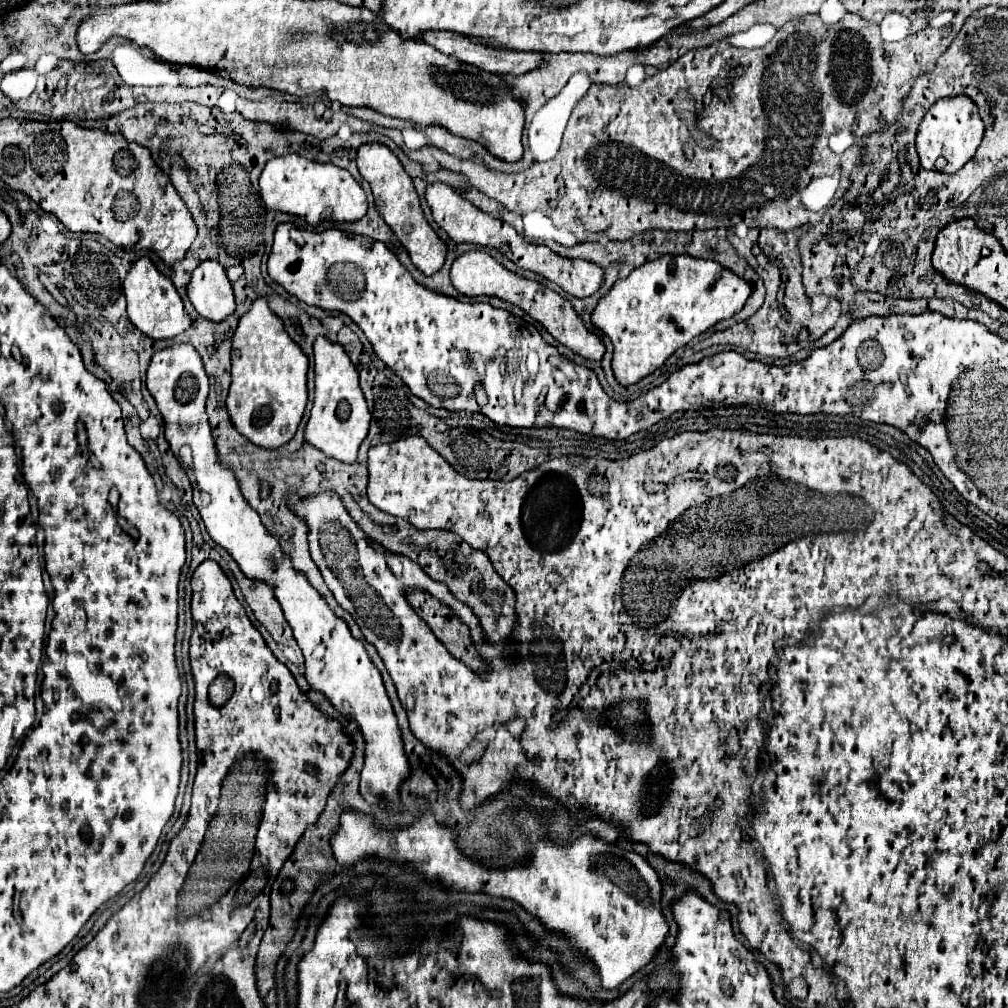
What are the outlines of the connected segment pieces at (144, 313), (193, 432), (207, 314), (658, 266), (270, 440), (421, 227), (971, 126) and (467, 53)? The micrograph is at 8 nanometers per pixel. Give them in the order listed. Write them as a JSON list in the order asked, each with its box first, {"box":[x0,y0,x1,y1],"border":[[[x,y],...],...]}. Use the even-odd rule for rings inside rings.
[{"box":[124,257,190,339],"border":[[[148,257],[138,259],[124,279],[124,295],[130,321],[150,339],[172,339],[190,327],[190,317],[184,311],[182,299],[168,277],[164,277]]]},{"box":[146,343,408,805],"border":[[[184,343],[154,353],[146,373],[146,387],[162,413],[170,449],[180,459],[194,485],[194,505],[198,507],[210,537],[234,557],[246,577],[264,579],[272,585],[284,617],[294,631],[294,639],[304,653],[306,681],[314,691],[320,691],[340,715],[358,723],[366,741],[360,793],[374,805],[378,805],[382,797],[396,797],[398,785],[408,775],[408,759],[380,671],[370,661],[362,643],[350,635],[348,625],[328,609],[306,577],[292,569],[292,563],[282,555],[278,541],[266,531],[258,513],[244,501],[232,471],[226,471],[216,461],[214,439],[204,411],[210,383],[198,351]],[[182,447],[190,447],[190,457],[180,457]]]},{"box":[188,261,236,323],"border":[[[204,261],[194,269],[188,283],[188,297],[198,315],[214,323],[224,321],[236,309],[232,283],[224,267],[216,261]]]},{"box":[592,255,752,387],"border":[[[666,255],[634,269],[628,279],[616,281],[598,301],[592,323],[610,337],[614,345],[614,377],[628,387],[660,369],[676,349],[718,321],[736,315],[750,293],[752,289],[742,277],[710,259]]]},{"box":[226,297,306,449],"border":[[[258,297],[250,311],[240,317],[232,337],[232,385],[226,409],[238,433],[266,449],[278,449],[288,443],[306,409],[306,371],[306,355],[290,339],[282,319],[270,311],[266,299]]]},{"box":[356,143,446,275],"border":[[[366,143],[358,149],[356,163],[358,163],[360,175],[372,189],[378,213],[390,225],[390,229],[394,231],[394,235],[398,237],[402,247],[410,253],[412,263],[424,275],[434,275],[436,271],[440,271],[440,267],[444,265],[444,259],[446,259],[446,245],[424,219],[416,189],[412,185],[412,179],[404,171],[400,159],[382,143]]]},{"box":[916,95,984,173],"border":[[[966,95],[946,97],[932,105],[918,127],[916,151],[920,157],[920,165],[924,169],[934,169],[940,173],[956,173],[962,169],[976,153],[984,135],[984,121],[980,119],[978,107],[968,101]]]},{"box":[418,31,540,75],"border":[[[422,31],[418,39],[450,57],[456,57],[458,61],[472,63],[492,73],[522,75],[532,71],[540,61],[538,53],[520,53],[504,47],[490,47],[454,31]]]}]

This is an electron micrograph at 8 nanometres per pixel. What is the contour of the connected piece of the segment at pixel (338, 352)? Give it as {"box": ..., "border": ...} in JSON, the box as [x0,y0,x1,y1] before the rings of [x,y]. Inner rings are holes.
{"box":[304,337,370,463],"border":[[[318,337],[314,343],[314,407],[310,419],[304,429],[304,439],[320,449],[324,455],[338,459],[342,463],[354,463],[360,443],[364,441],[370,425],[370,411],[362,389],[358,385],[358,373],[352,361],[348,359],[342,345],[328,341],[326,337]],[[340,403],[340,413],[338,413]]]}

